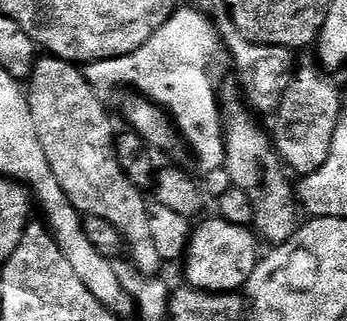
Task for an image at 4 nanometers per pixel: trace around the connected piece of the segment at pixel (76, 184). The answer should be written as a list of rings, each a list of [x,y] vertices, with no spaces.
[[[49,54],[35,59],[34,71],[28,77],[28,99],[32,110],[32,122],[36,122],[36,134],[40,138],[40,146],[44,146],[44,154],[48,154],[48,166],[60,178],[60,184],[64,186],[64,194],[73,202],[80,213],[86,216],[99,216],[116,226],[120,230],[128,256],[134,259],[134,264],[146,278],[154,278],[164,268],[164,262],[160,258],[156,245],[152,242],[152,229],[148,224],[148,200],[145,200],[143,189],[135,186],[130,181],[128,174],[124,172],[118,161],[118,155],[114,149],[114,137],[116,128],[110,125],[110,116],[102,105],[99,89],[86,80],[86,73],[77,64],[68,60],[61,60],[59,56]]]

